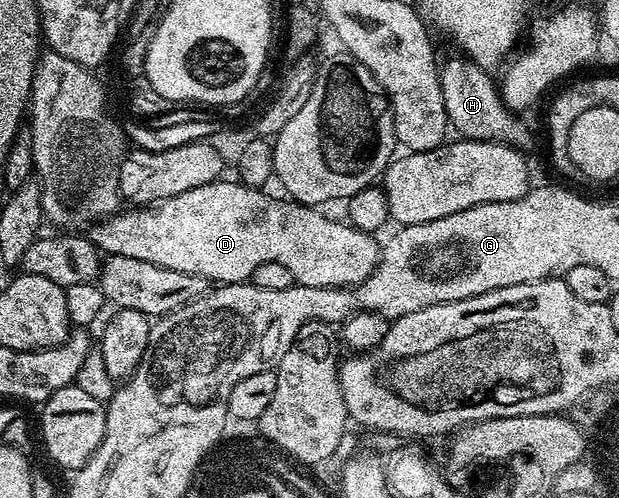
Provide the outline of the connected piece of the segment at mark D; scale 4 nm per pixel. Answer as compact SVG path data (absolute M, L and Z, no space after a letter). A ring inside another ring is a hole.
M217 180L210 184L202 184L202 188L190 188L190 192L182 192L178 196L168 198L164 202L155 203L151 208L128 208L130 210L117 212L111 217L104 218L91 227L90 237L95 244L97 250L105 255L117 254L118 256L130 256L133 260L146 260L146 264L158 264L162 268L174 268L174 272L186 272L190 276L198 276L207 280L212 284L231 284L233 282L248 282L252 273L256 271L262 264L278 264L284 265L290 272L290 276L294 276L297 284L309 286L310 288L355 288L360 283L367 280L376 270L376 265L380 263L381 243L373 237L373 235L362 232L358 228L354 228L347 221L339 222L336 218L327 218L320 208L311 206L301 206L299 202L291 200L283 200L279 202L276 198L264 194L263 189L255 186L246 186L239 180L233 182L224 182L225 180Z

